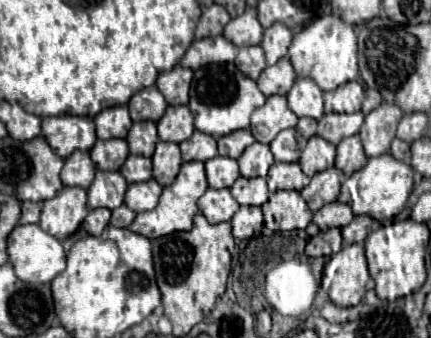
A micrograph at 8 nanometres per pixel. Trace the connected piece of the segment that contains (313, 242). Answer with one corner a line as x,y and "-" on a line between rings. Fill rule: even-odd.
330,228
328,232
320,232
316,238
308,240
308,252
306,254
314,256
314,248
316,248
320,256
322,256
322,250
324,250
324,256
330,256
330,254
340,250
340,244
342,244
340,230
338,228

